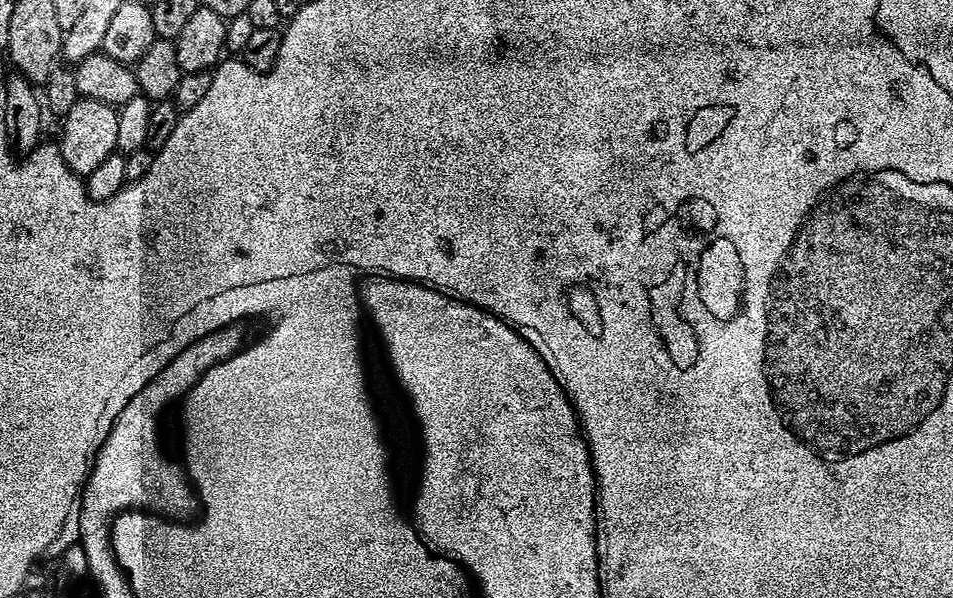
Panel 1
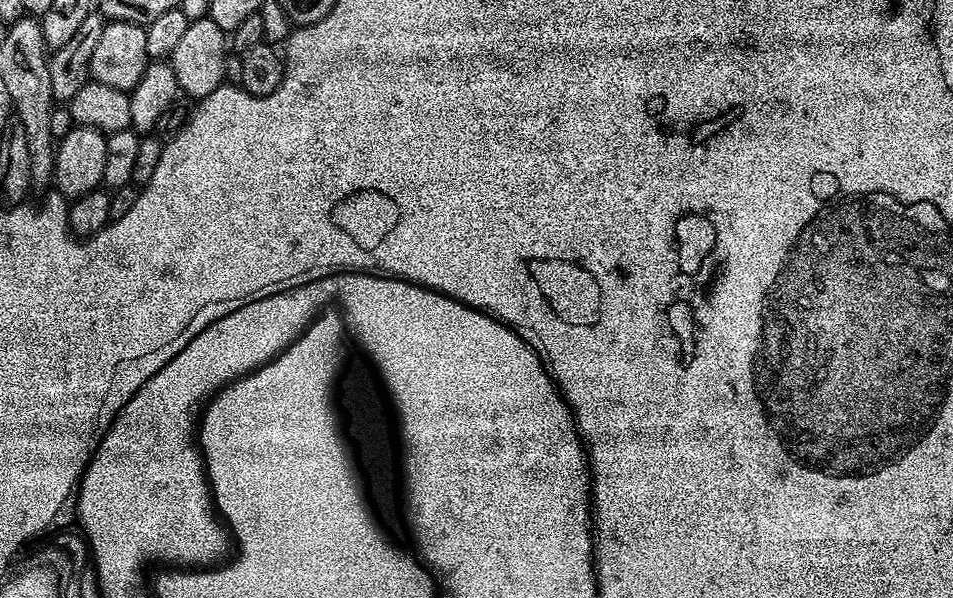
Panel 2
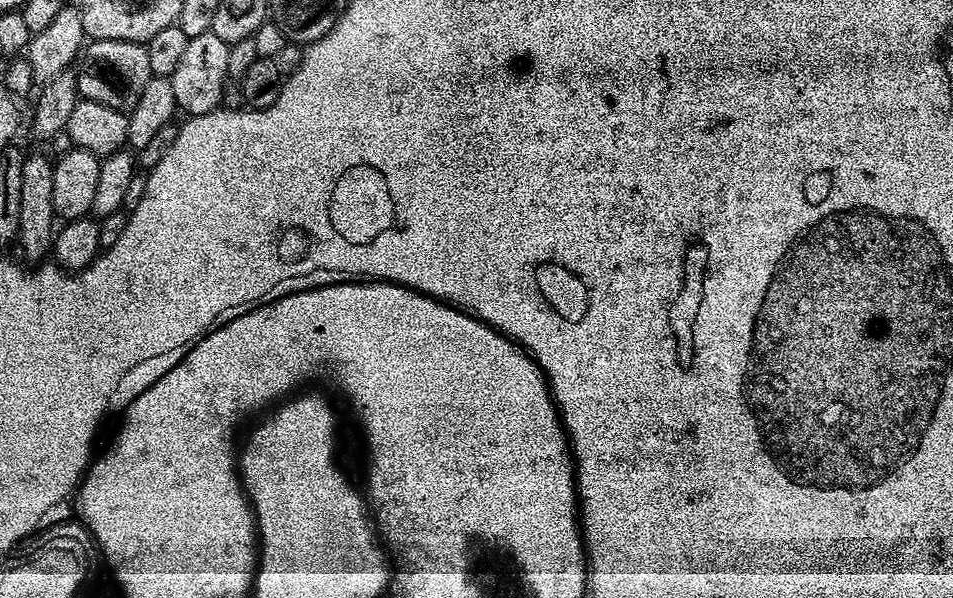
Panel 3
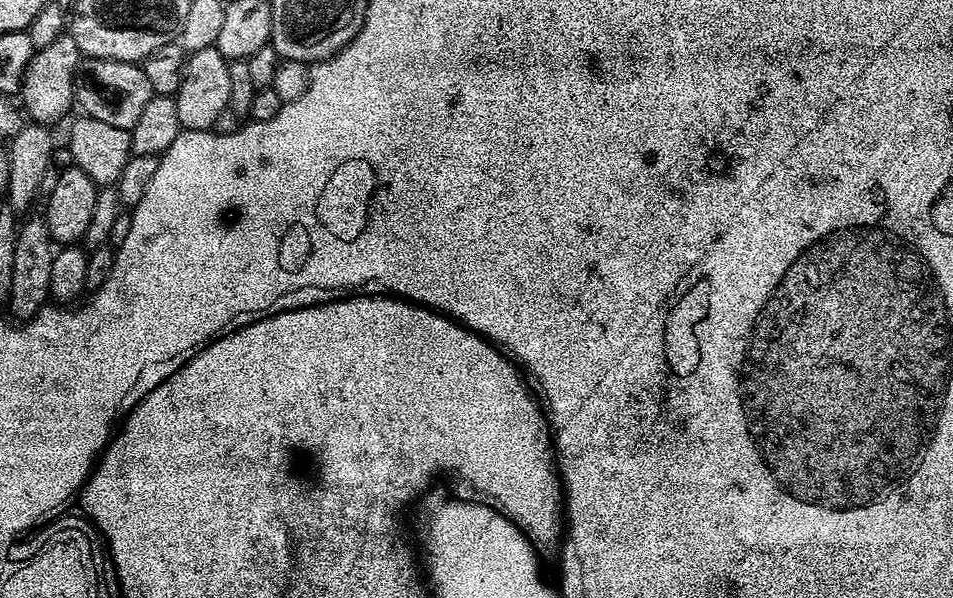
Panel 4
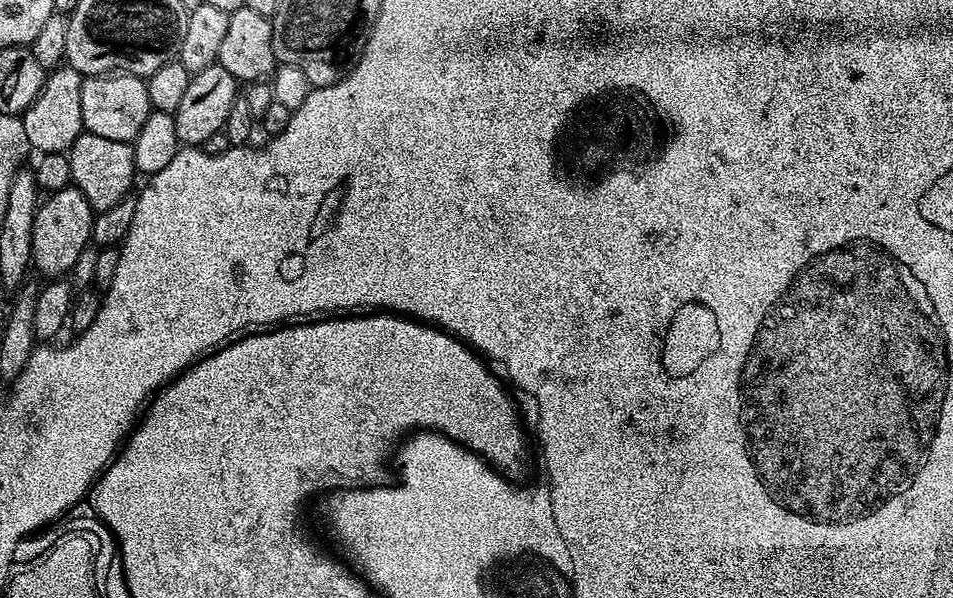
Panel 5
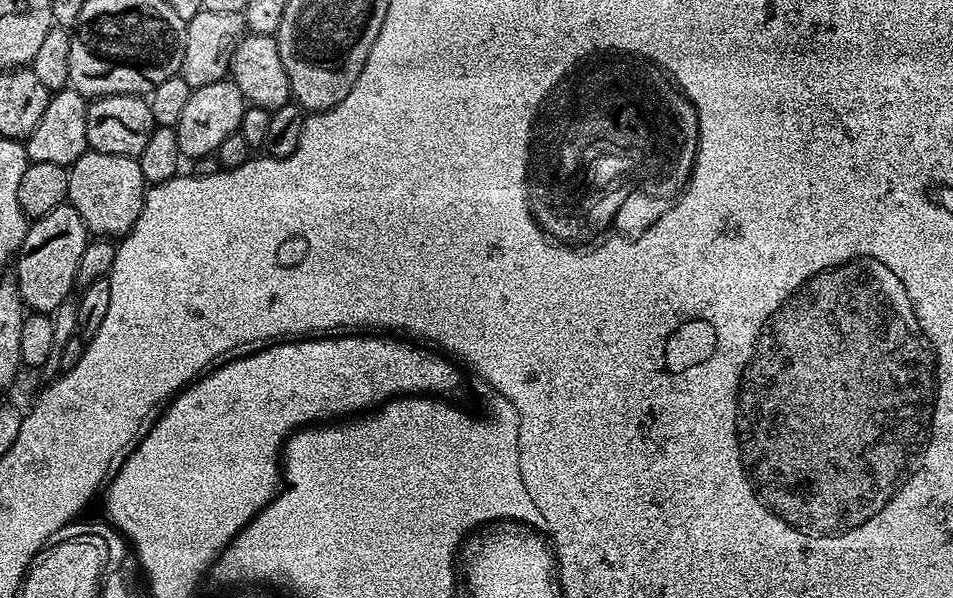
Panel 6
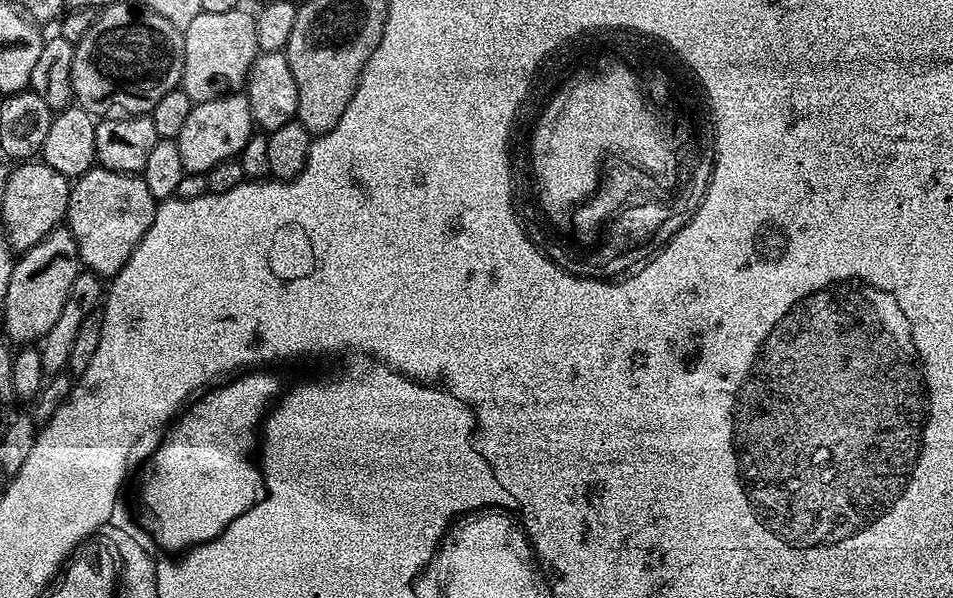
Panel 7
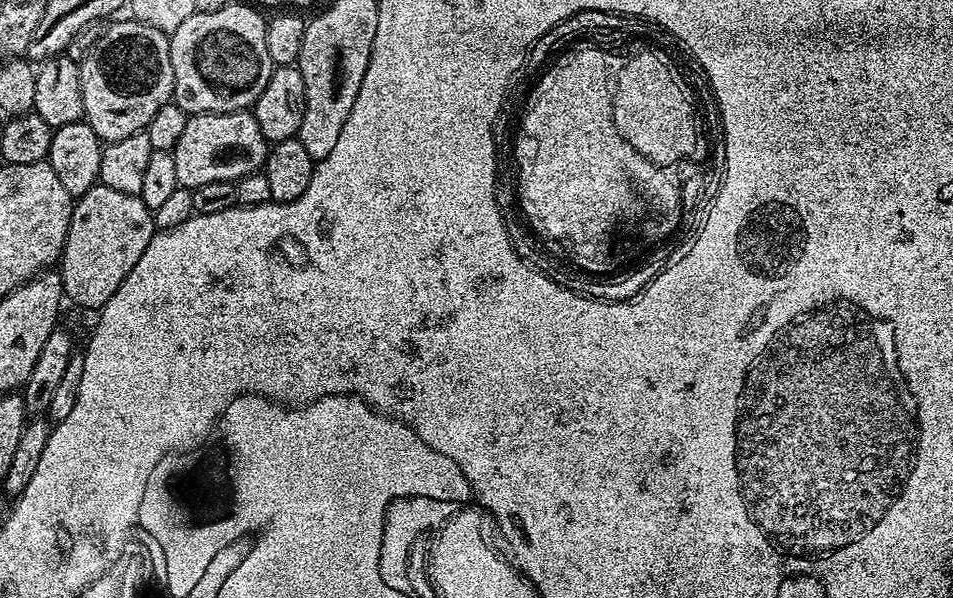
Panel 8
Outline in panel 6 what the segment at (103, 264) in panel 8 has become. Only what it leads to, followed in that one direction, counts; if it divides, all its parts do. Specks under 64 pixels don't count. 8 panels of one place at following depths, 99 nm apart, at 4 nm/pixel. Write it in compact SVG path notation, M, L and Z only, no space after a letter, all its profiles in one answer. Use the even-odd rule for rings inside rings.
M87 151L68 168L67 203L78 210L89 233L96 238L123 238L142 214L146 181L135 156Z

